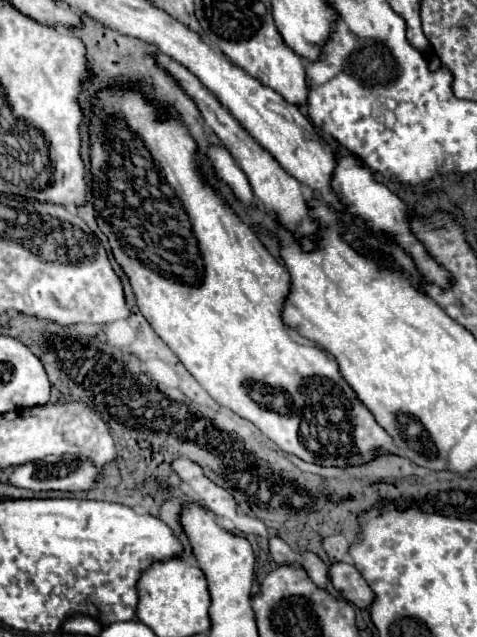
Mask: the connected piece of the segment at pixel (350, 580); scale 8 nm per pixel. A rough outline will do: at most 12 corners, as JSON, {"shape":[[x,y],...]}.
{"shape":[[348,562],[330,566],[334,590],[368,608],[372,590],[362,574]]}

